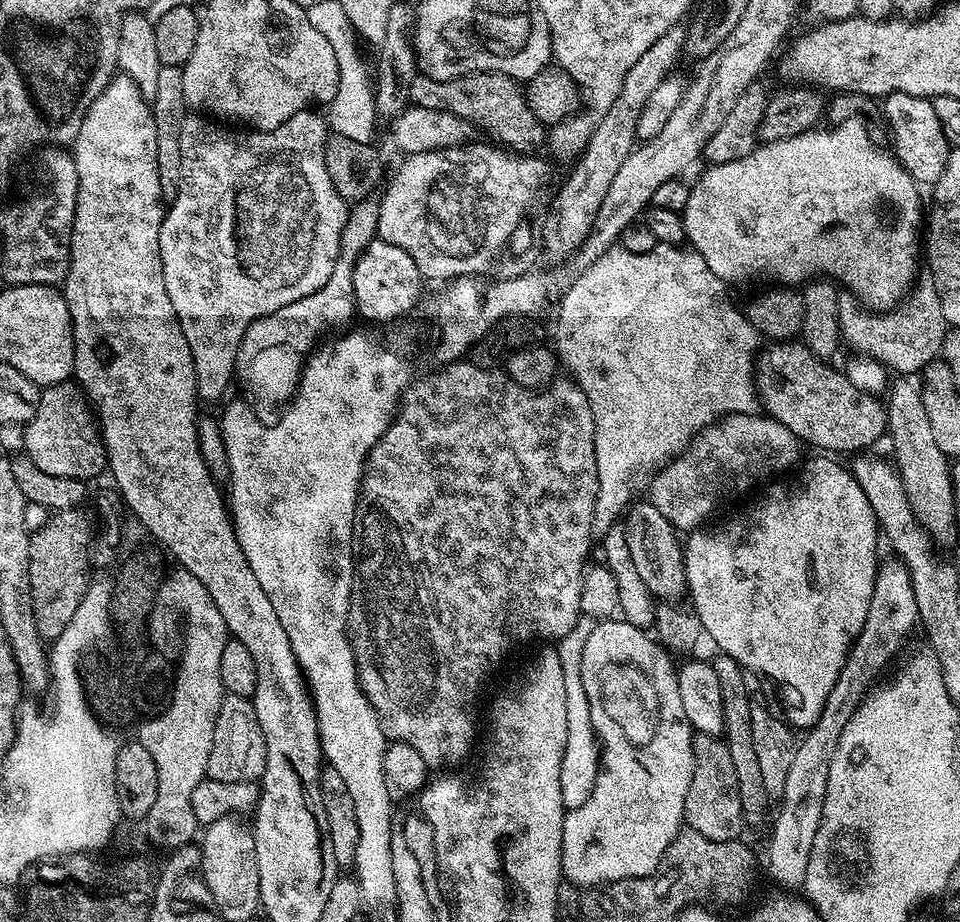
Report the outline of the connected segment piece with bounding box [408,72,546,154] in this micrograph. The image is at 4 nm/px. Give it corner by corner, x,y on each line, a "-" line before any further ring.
475,72
469,76
460,76
457,80
435,80
417,74
414,82
410,82
408,99
413,105
452,112
469,125
477,124
482,131
493,136
493,141
501,142
518,154
535,153
535,148
539,144
541,147
546,140
545,125
534,118
534,110
530,110
528,99
524,97
524,88
511,76
501,72

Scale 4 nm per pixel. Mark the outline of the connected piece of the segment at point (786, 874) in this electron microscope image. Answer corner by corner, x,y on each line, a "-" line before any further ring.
891,559
885,564
883,561
877,571
864,628
859,638
852,643
848,660
840,671
838,682
832,687
832,693
824,704
818,722
807,729
797,743
794,763
786,774
784,794
778,800
780,809
777,812
775,809
774,819
770,824
772,833
768,836
768,876
784,888
799,889
806,880
810,854
814,850
814,838
818,838
818,826
822,822
830,762
834,758
834,750
846,722
850,722
850,718
856,713
856,707
869,695
870,689
877,683
875,680
883,674
884,667
899,654
904,639
911,634
912,627
917,627
920,619
908,568
899,559

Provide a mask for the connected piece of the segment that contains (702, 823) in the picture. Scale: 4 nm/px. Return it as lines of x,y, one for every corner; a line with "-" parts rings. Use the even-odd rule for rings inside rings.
695,733
692,752
695,755
695,770
692,772
690,790
686,790
684,824
698,830
705,838
714,838
714,842
741,839
740,831
745,831
746,825
741,810
741,795
738,794
737,775
727,741
720,736

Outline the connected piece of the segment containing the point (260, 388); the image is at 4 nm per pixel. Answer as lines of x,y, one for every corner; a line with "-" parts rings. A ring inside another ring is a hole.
375,199
353,203
348,209
346,226
340,235
338,258
326,286
314,290
314,294
306,294
306,298
298,298
298,302
290,302
290,306
274,310
274,314
258,318
248,327
236,355
234,376
237,381
244,380
254,395
264,400
291,401
306,367
306,357
317,347
316,339
331,328
343,329
343,324
352,315
357,315
354,266
362,250
366,250
371,240
377,239
379,213
380,206

